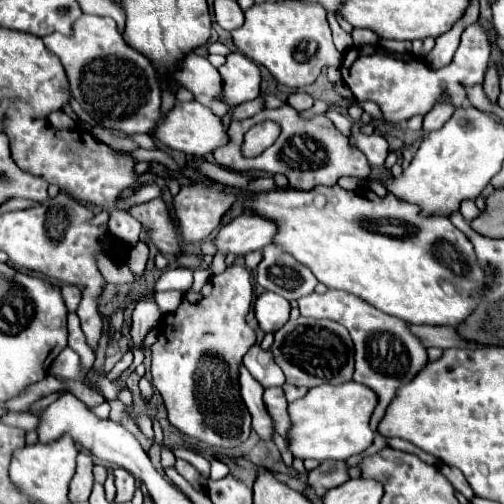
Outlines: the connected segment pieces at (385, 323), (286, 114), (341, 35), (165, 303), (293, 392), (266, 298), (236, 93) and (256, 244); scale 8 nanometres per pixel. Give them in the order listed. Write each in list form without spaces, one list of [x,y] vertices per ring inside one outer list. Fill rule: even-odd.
[[[326,291],[324,295],[310,293],[300,299],[300,313],[304,317],[314,319],[332,319],[342,323],[354,341],[356,347],[356,371],[354,381],[368,385],[378,395],[378,407],[370,419],[372,429],[378,429],[380,419],[386,413],[386,407],[396,397],[396,391],[400,385],[410,383],[418,371],[422,371],[428,363],[428,353],[422,343],[418,343],[418,337],[414,337],[408,329],[408,325],[402,319],[396,319],[392,315],[386,315],[360,297],[354,297],[346,291]]]
[[[282,105],[278,109],[264,109],[258,115],[244,119],[244,121],[232,121],[228,127],[228,143],[218,147],[214,151],[214,159],[236,171],[236,173],[250,173],[250,171],[264,171],[270,177],[274,175],[284,175],[290,183],[290,187],[294,189],[312,189],[314,185],[336,185],[336,181],[340,177],[346,175],[354,175],[360,179],[366,179],[370,173],[370,165],[364,157],[364,153],[356,147],[348,145],[348,137],[344,137],[334,123],[326,117],[326,115],[318,115],[310,121],[304,121],[296,109],[292,109],[290,105]],[[262,121],[276,121],[280,125],[280,137],[276,139],[276,143],[266,149],[260,157],[254,159],[244,159],[240,153],[240,145],[244,139],[244,133]]]
[[[328,17],[328,23],[330,23],[332,35],[334,35],[334,45],[336,45],[336,49],[338,49],[340,53],[344,53],[346,49],[350,49],[350,47],[352,47],[352,35],[346,33],[346,31],[338,25],[336,17]]]
[[[164,291],[164,293],[156,293],[156,303],[160,305],[162,313],[172,313],[182,301],[182,293],[180,291]]]
[[[284,383],[282,389],[284,389],[284,395],[286,395],[288,401],[296,401],[296,399],[300,399],[308,393],[308,389],[304,389],[304,387],[296,387],[296,385],[290,385],[290,383]]]
[[[266,291],[256,299],[254,313],[264,333],[276,333],[288,321],[290,303],[284,297],[278,297],[276,293]]]
[[[230,53],[220,67],[224,89],[220,99],[230,109],[260,95],[260,69],[242,53]]]
[[[242,213],[228,225],[220,229],[216,235],[216,245],[220,253],[234,253],[246,255],[252,251],[260,251],[272,243],[274,235],[278,233],[278,223],[262,217],[258,213]]]

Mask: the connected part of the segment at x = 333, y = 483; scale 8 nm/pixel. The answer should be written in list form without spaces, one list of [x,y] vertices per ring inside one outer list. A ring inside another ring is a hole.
[[[322,461],[314,471],[308,475],[310,487],[316,491],[316,495],[324,495],[326,491],[346,483],[350,479],[346,461]]]

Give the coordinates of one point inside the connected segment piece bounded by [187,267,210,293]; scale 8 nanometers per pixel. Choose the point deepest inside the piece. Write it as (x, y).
(200, 276)

